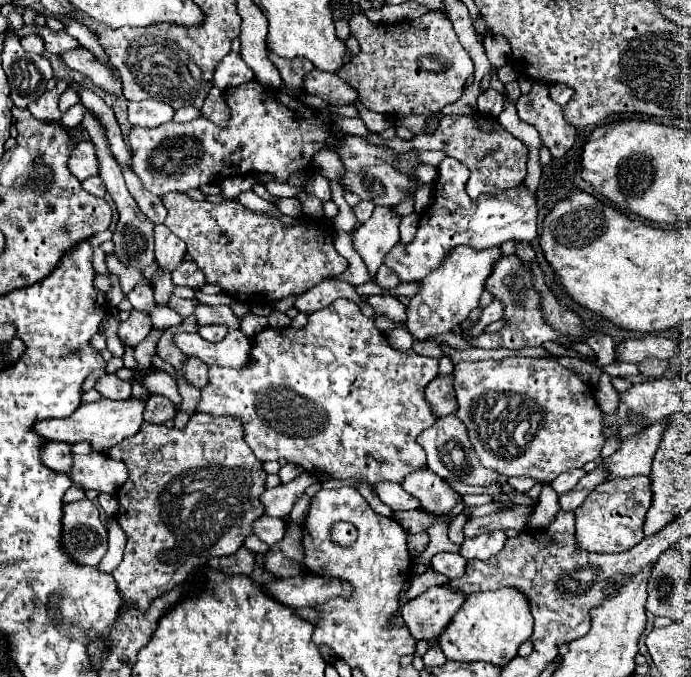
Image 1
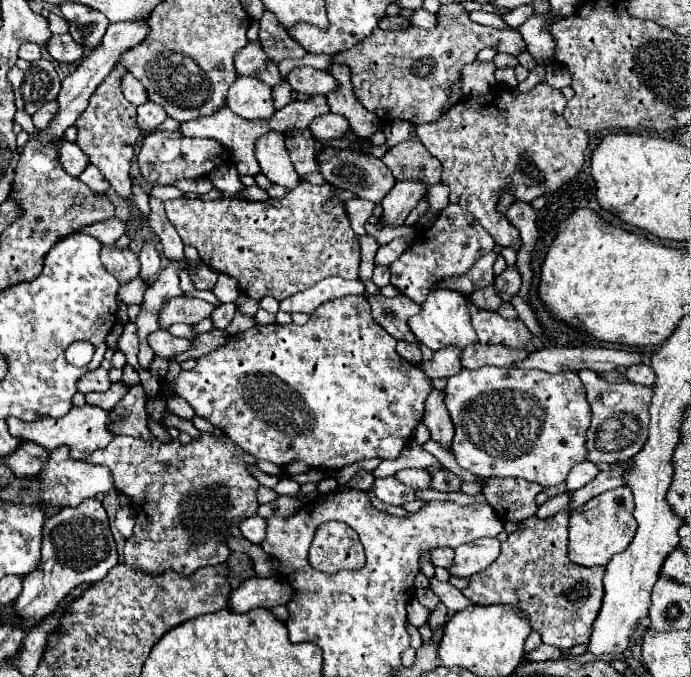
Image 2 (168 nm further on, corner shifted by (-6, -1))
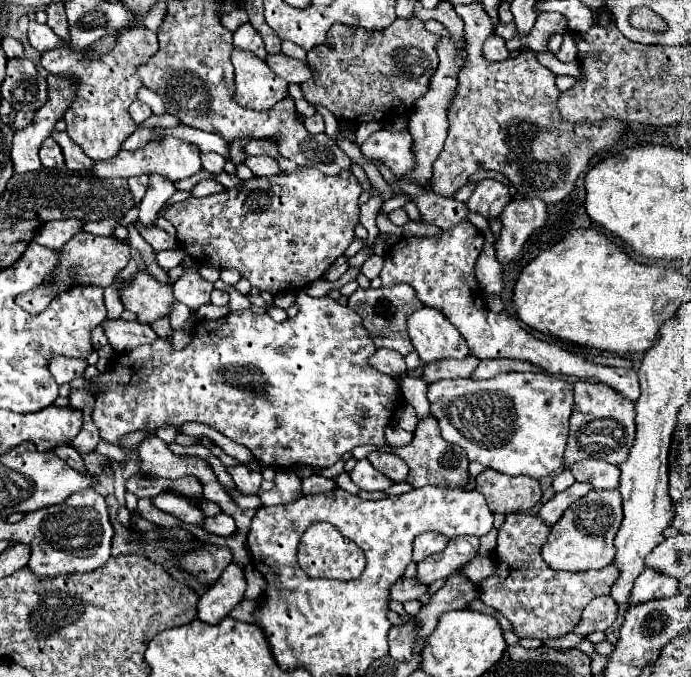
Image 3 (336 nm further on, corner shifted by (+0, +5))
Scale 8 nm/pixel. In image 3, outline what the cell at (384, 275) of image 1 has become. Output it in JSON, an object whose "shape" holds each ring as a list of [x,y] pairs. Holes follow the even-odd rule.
{"shape":[[[373,254],[373,256],[371,256],[371,258],[361,266],[361,274],[365,274],[369,280],[373,280],[373,278],[379,276],[381,268],[383,268],[383,258]]]}

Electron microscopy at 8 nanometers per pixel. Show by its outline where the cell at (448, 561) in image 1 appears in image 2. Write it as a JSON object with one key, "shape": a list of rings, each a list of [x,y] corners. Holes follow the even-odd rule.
{"shape":[[[431,548],[431,562],[441,568],[449,568],[453,562],[453,550],[451,548]]]}

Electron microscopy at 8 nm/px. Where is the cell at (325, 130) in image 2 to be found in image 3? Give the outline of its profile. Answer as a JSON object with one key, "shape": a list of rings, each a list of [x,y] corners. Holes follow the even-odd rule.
{"shape":[[[315,114],[311,118],[305,120],[305,128],[313,134],[319,134],[319,132],[325,132],[325,122],[323,122],[323,116],[321,114]]]}

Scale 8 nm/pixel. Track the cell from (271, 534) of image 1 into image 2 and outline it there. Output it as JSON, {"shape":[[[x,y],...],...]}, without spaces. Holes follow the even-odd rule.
{"shape":[[[251,516],[247,520],[239,522],[239,530],[243,534],[243,538],[247,538],[253,544],[259,544],[265,538],[265,520],[259,516]]]}

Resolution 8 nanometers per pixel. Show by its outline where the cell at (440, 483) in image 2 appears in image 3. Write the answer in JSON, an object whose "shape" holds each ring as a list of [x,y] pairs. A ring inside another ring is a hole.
{"shape":[[[431,414],[417,424],[413,442],[407,446],[393,448],[393,454],[403,458],[411,466],[407,482],[411,482],[415,488],[427,486],[427,484],[443,486],[443,488],[465,488],[465,484],[469,480],[469,476],[467,476],[469,460],[465,458],[465,454],[462,454],[459,447],[449,444],[442,438],[441,428],[439,428],[437,420],[431,418]]]}

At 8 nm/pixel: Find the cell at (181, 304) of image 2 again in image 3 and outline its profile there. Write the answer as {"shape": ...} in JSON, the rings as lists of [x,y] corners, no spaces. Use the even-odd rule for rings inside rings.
{"shape":[[[139,272],[135,280],[121,292],[125,310],[137,314],[137,322],[141,324],[153,324],[155,320],[169,316],[173,300],[173,286],[155,280],[147,272]]]}

